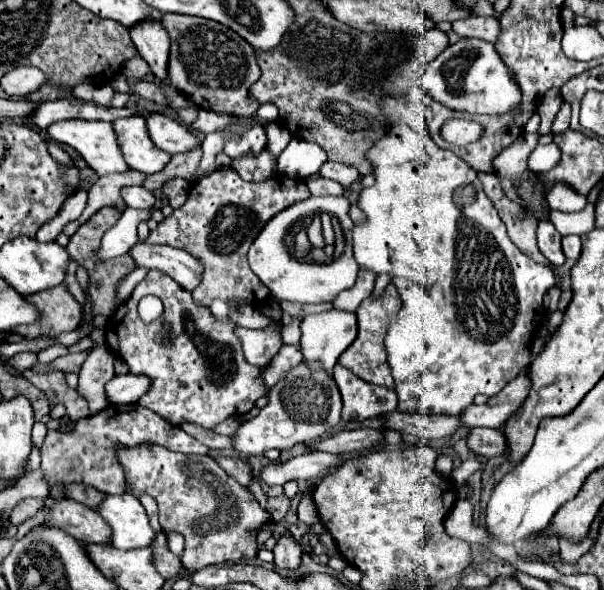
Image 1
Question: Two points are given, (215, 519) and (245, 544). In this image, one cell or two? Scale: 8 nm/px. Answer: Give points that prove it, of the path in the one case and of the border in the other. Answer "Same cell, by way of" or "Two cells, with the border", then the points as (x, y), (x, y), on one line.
Same cell, by way of (232, 527)

